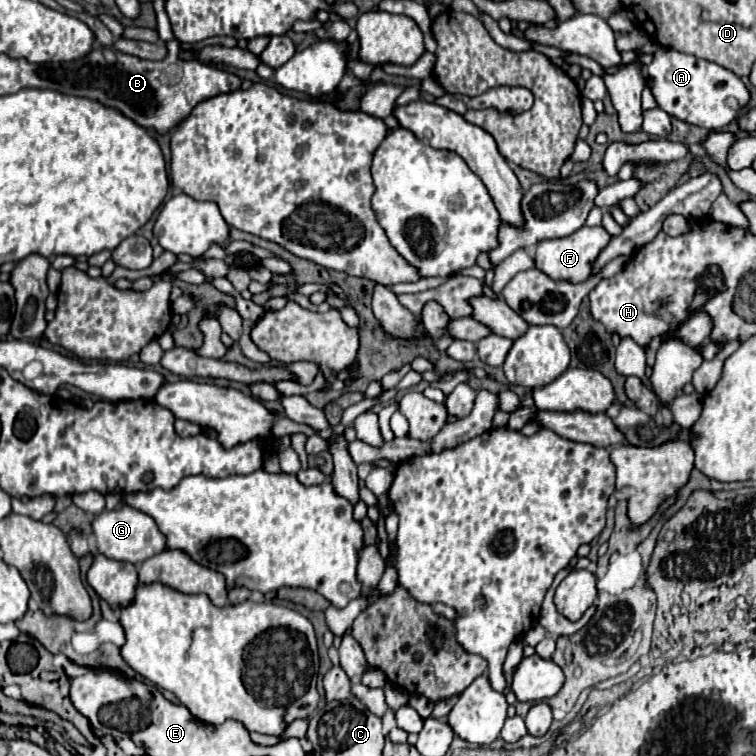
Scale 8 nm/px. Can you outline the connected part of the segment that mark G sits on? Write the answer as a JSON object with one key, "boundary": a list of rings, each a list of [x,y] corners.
{"boundary":[[[114,508],[114,510],[104,510],[102,514],[94,516],[92,520],[92,534],[96,538],[96,548],[98,554],[104,554],[106,558],[114,558],[114,560],[124,560],[124,562],[144,562],[146,558],[160,554],[164,548],[162,544],[166,544],[166,540],[162,540],[162,534],[158,532],[154,520],[150,520],[150,516],[142,516],[142,512],[134,510],[134,508]]]}

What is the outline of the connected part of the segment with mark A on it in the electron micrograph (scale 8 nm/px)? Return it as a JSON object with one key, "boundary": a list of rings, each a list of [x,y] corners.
{"boundary":[[[660,48],[654,54],[652,64],[646,68],[646,78],[658,108],[662,108],[666,114],[670,114],[676,120],[708,130],[724,128],[726,124],[736,120],[740,108],[746,106],[750,100],[744,82],[738,80],[734,72],[718,64],[698,60],[690,54],[682,54],[672,48]]]}

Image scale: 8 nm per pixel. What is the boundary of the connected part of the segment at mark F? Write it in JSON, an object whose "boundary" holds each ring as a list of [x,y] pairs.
{"boundary":[[[582,226],[578,232],[574,232],[574,236],[538,242],[536,254],[534,254],[534,266],[540,272],[548,274],[552,280],[566,280],[570,284],[578,284],[590,276],[590,264],[594,262],[594,256],[598,256],[598,252],[608,242],[610,242],[610,234],[602,226],[596,226],[596,228]]]}

